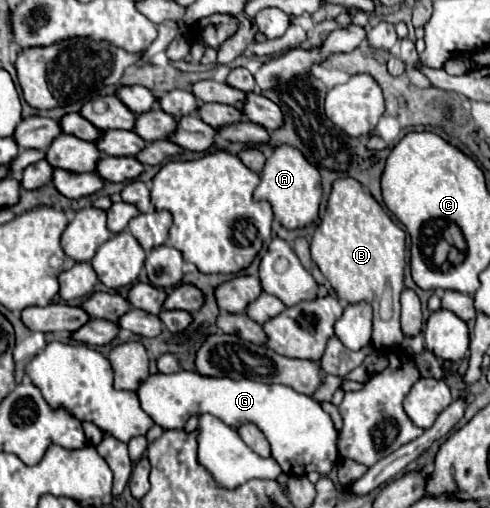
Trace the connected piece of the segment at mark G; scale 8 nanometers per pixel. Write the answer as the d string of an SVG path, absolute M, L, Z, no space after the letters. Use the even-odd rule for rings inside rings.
M180 370L176 374L152 374L136 390L142 410L164 430L184 428L192 414L214 414L232 428L242 422L254 422L266 436L272 448L272 458L286 474L308 474L312 470L328 474L338 462L336 438L338 432L320 402L308 398L284 384L262 384L256 380L212 378L198 372Z

